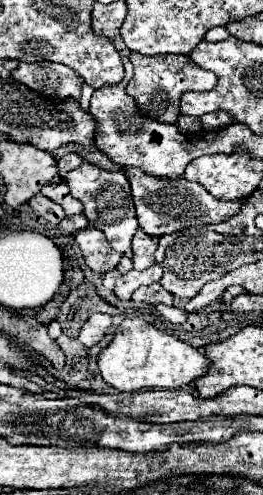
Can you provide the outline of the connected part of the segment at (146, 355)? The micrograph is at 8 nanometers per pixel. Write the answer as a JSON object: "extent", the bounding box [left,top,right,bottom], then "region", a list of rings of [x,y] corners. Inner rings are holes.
{"extent":[99,317,209,391],"region":[[[133,317],[125,319],[117,329],[109,347],[99,355],[101,377],[117,391],[141,391],[141,389],[179,389],[205,375],[209,359],[191,345],[159,331],[151,323]]]}

